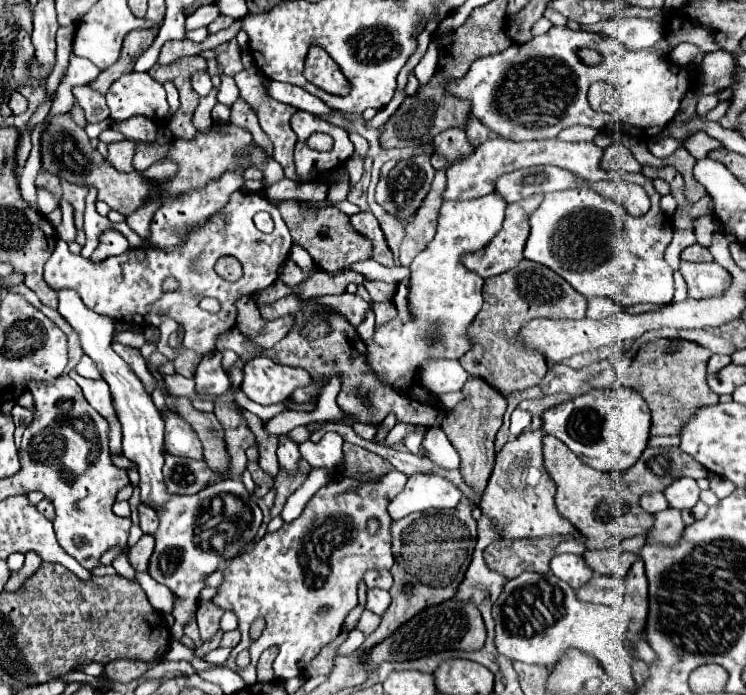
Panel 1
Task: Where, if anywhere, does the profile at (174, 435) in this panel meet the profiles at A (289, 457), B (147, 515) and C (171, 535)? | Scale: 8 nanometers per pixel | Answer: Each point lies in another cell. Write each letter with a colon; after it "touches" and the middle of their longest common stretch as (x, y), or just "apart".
A: apart
B: apart
C: touches (165, 430)

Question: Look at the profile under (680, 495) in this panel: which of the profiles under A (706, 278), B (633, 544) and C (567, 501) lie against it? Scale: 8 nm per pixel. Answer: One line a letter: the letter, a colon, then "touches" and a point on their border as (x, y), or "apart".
A: apart
B: apart
C: touches (678, 479)

